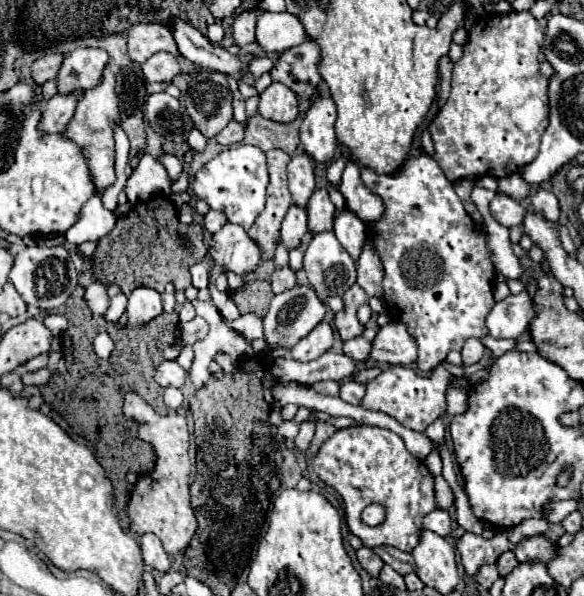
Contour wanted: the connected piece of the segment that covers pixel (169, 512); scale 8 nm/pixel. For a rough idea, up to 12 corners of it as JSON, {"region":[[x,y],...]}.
{"region":[[139,393],[123,413],[153,445],[155,467],[127,501],[129,529],[169,555],[191,541],[193,464],[185,417]]}

